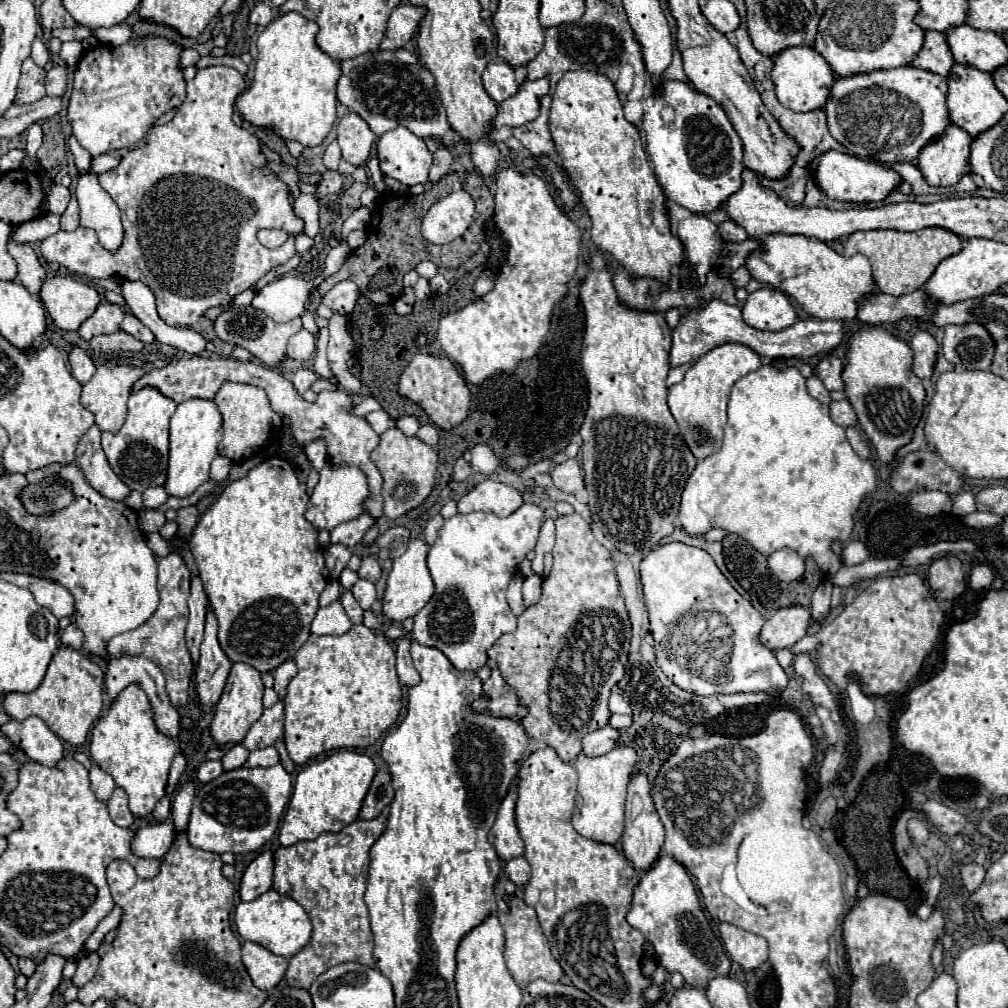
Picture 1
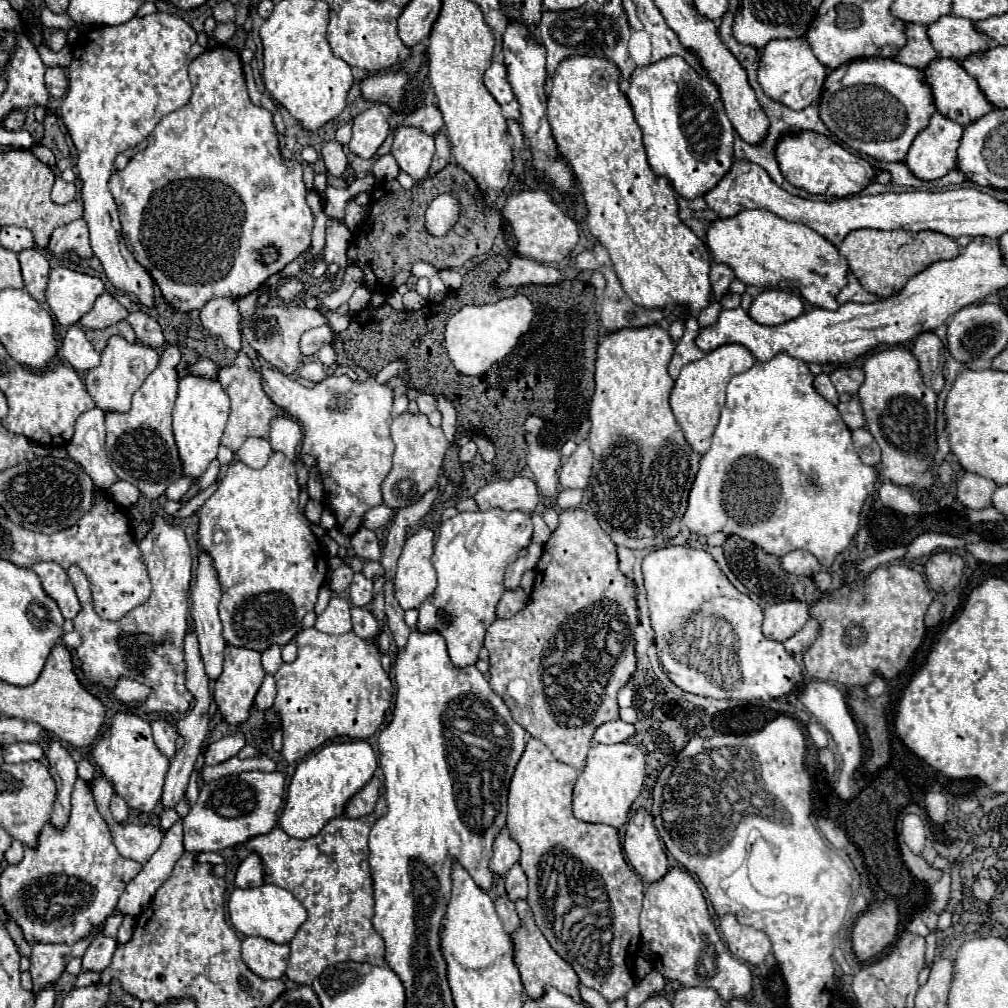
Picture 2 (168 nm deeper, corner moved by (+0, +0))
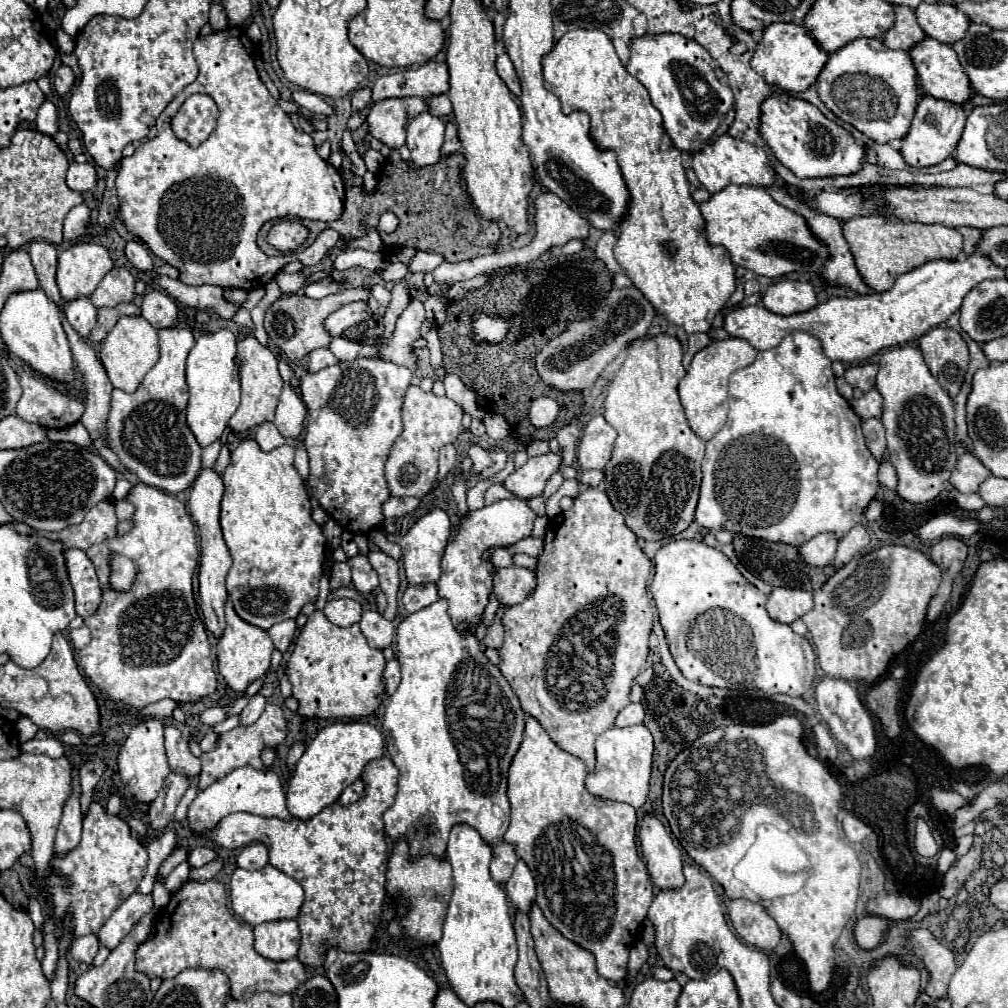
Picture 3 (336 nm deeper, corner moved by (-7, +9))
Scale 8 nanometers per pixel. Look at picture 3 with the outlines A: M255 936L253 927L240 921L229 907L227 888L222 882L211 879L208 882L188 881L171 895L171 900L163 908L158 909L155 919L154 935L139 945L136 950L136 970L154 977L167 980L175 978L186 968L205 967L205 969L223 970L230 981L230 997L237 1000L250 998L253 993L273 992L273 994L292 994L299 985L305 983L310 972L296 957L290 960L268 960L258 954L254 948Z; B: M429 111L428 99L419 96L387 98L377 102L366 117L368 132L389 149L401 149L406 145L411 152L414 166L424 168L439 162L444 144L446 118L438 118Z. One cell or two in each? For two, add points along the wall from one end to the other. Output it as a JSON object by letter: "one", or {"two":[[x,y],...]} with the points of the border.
{"A":"one","B":{"two":[[427,111],[419,113],[405,126],[406,144]]}}

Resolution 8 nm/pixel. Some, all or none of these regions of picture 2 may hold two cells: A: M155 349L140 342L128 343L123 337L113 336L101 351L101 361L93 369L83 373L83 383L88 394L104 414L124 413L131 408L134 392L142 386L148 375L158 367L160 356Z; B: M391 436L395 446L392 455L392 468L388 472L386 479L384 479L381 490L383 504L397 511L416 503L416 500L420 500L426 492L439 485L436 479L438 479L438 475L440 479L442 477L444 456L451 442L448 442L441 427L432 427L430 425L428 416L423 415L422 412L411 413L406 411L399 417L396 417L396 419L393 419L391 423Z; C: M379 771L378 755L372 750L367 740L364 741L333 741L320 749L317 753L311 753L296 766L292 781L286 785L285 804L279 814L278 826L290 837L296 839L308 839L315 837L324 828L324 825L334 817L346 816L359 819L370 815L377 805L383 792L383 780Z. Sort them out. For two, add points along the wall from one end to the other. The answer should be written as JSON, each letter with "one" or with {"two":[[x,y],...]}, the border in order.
{"A":"one","B":"one","C":{"two":[[376,774],[347,801],[345,815]]}}

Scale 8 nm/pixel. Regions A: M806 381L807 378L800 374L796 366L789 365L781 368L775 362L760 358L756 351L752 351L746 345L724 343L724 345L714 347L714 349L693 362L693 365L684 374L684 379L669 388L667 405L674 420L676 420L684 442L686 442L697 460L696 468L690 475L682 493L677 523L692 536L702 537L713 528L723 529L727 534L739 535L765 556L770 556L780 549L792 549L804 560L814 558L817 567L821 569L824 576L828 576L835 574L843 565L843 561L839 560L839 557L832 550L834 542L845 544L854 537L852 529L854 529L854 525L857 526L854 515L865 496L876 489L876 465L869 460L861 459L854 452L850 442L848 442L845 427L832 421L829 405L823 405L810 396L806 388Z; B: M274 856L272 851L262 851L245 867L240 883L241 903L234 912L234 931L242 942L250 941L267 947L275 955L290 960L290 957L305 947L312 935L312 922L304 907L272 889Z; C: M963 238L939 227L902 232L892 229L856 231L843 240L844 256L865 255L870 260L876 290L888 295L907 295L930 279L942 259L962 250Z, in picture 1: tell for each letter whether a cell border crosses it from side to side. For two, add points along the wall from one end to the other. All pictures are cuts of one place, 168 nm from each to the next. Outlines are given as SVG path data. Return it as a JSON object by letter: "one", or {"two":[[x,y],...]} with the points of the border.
{"A":{"two":[[764,360],[756,370],[744,374],[731,387],[720,447],[697,460]]},"B":{"two":[[271,889],[264,891],[252,900],[242,901]]},"C":"one"}

